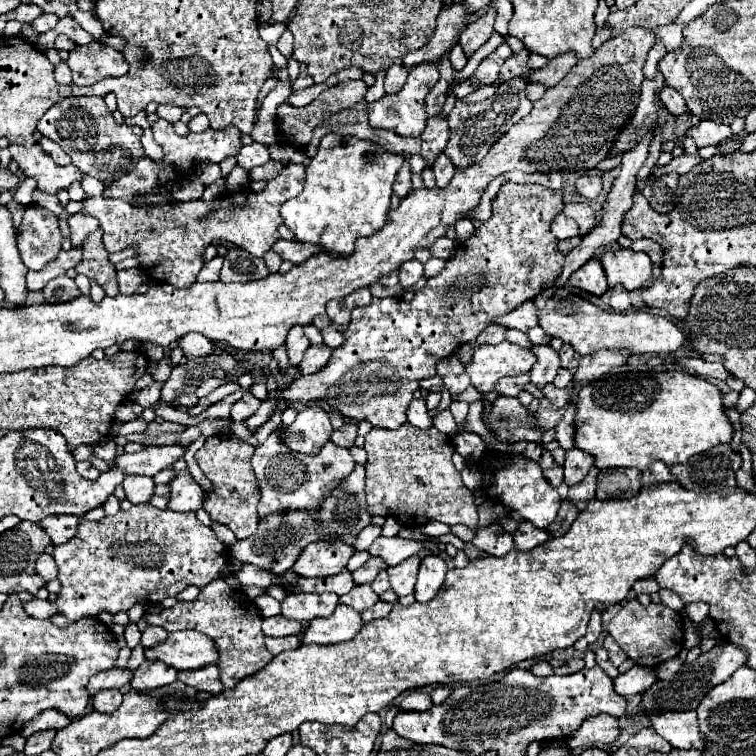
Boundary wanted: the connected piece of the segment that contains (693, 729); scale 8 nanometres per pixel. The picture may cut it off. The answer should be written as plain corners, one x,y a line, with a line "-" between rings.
665,712
653,716
651,722
657,734
661,734
673,748
705,750
707,746
701,736
695,712

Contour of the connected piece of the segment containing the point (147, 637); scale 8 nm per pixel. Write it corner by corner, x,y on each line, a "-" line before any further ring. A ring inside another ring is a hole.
147,626
145,632
143,632
143,636
141,636
141,644
143,644
145,648
153,648
153,646
161,644
167,634
169,634
169,632
167,632
165,628
161,628
161,626

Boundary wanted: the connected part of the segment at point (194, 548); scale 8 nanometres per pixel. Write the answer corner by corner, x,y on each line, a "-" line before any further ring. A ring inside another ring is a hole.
135,504
127,512
121,510
115,516
105,516
99,522
89,522
81,516
77,534
69,542
57,544
53,558
59,566
59,580
63,584
57,600
51,602
33,597
23,603
24,610
33,618
51,620
55,614
59,614
69,622
75,622
81,616
97,616
101,610
117,614
121,610
129,610
135,602
157,604
169,596
177,596
191,584
203,588
217,578
221,568
227,564
229,548
215,538
209,526
203,526
195,518
195,512
173,512
159,510
151,504

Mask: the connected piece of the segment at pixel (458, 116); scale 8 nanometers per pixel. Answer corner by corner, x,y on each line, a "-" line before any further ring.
511,78
503,84
497,86
497,92
491,98
485,98
483,102
477,104
467,104
463,98
457,98
451,114
449,114
449,128
451,128
451,138
445,148
449,158
453,160
455,166
467,166
473,162
479,162
489,148
513,126
519,122
523,116
527,116
533,108
533,102
527,98
527,80
523,78

